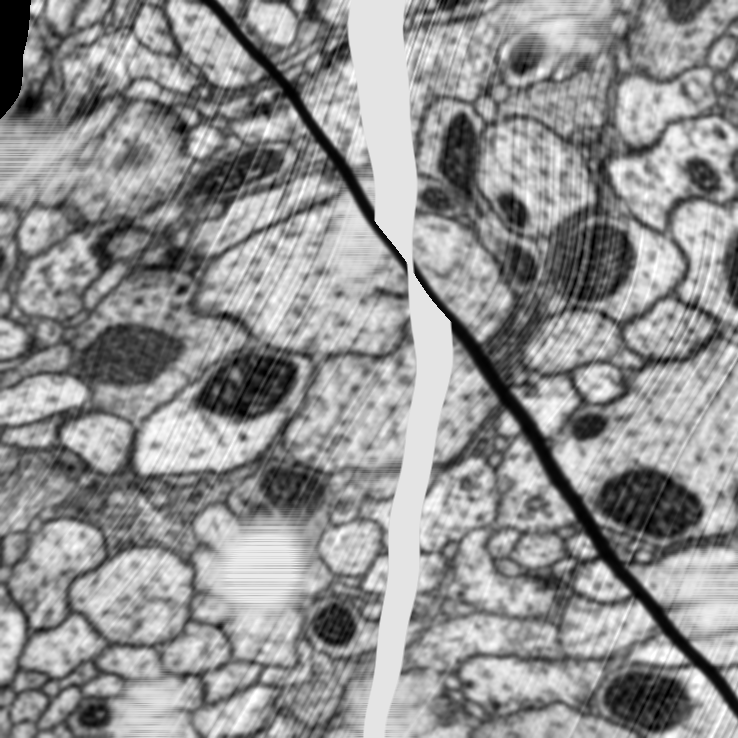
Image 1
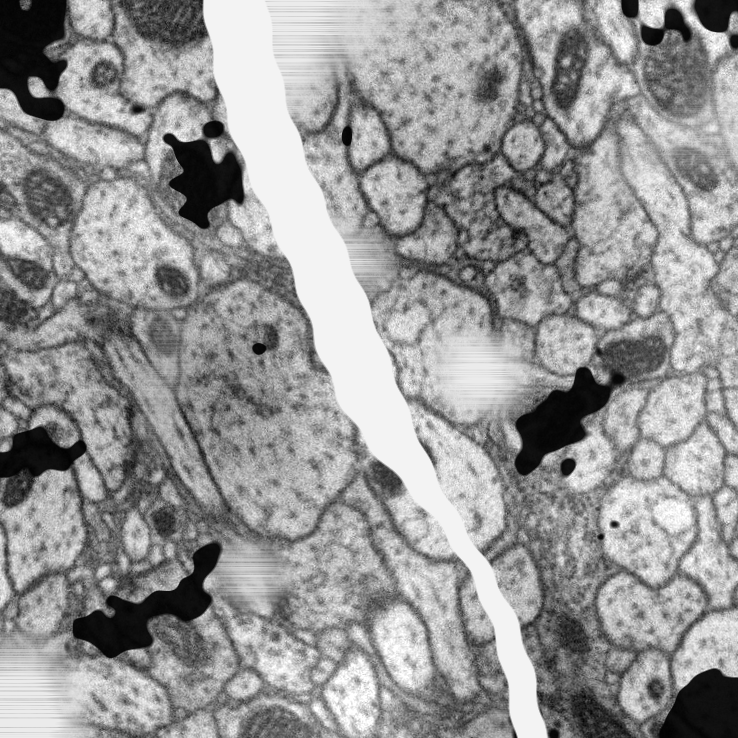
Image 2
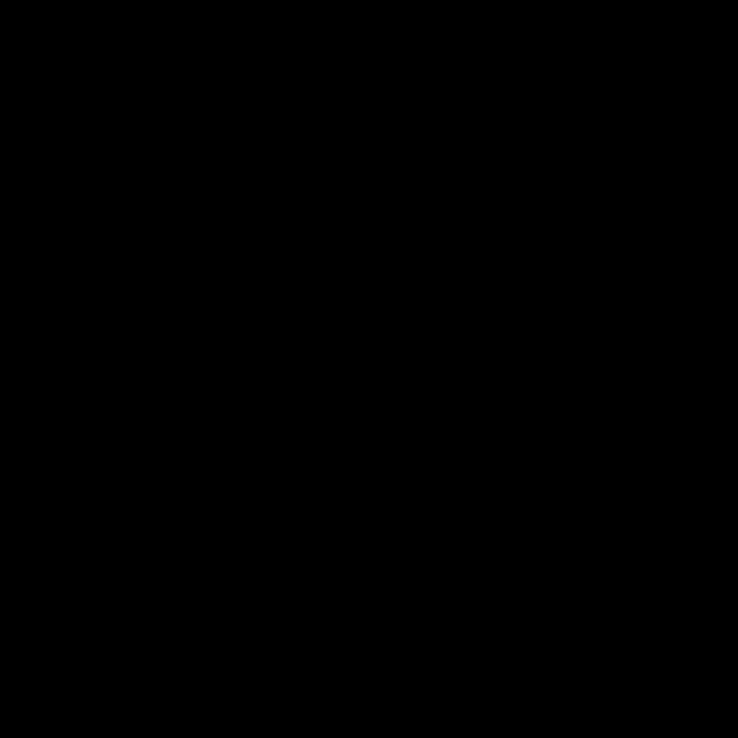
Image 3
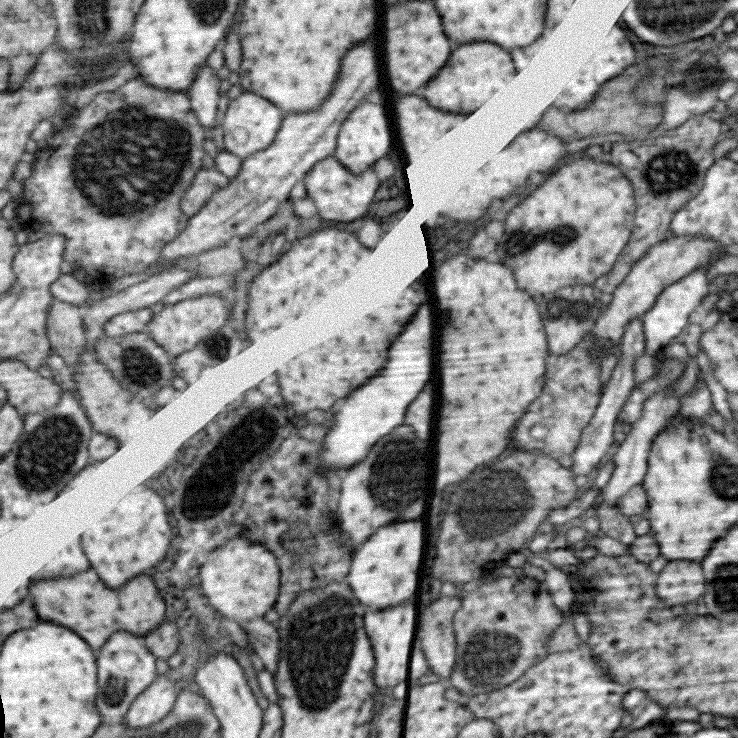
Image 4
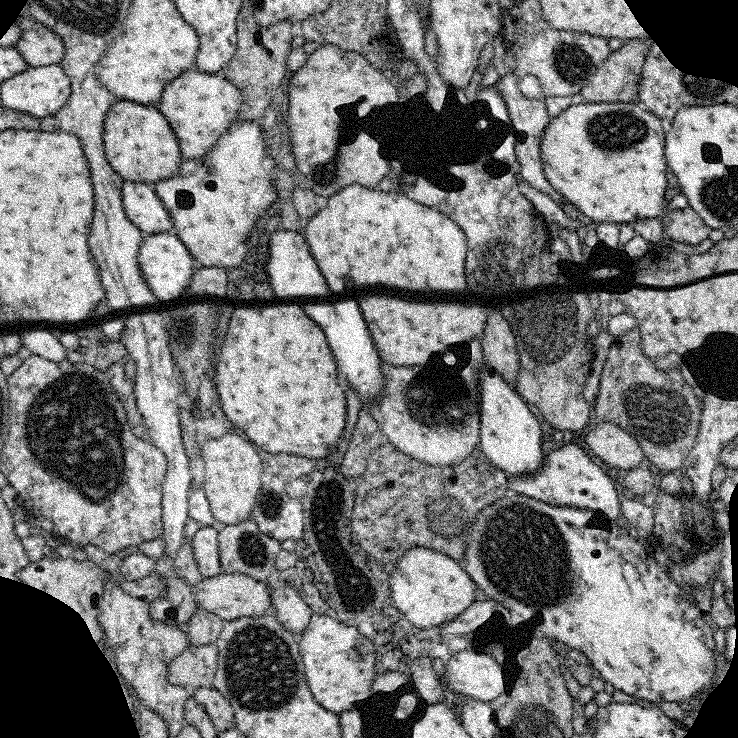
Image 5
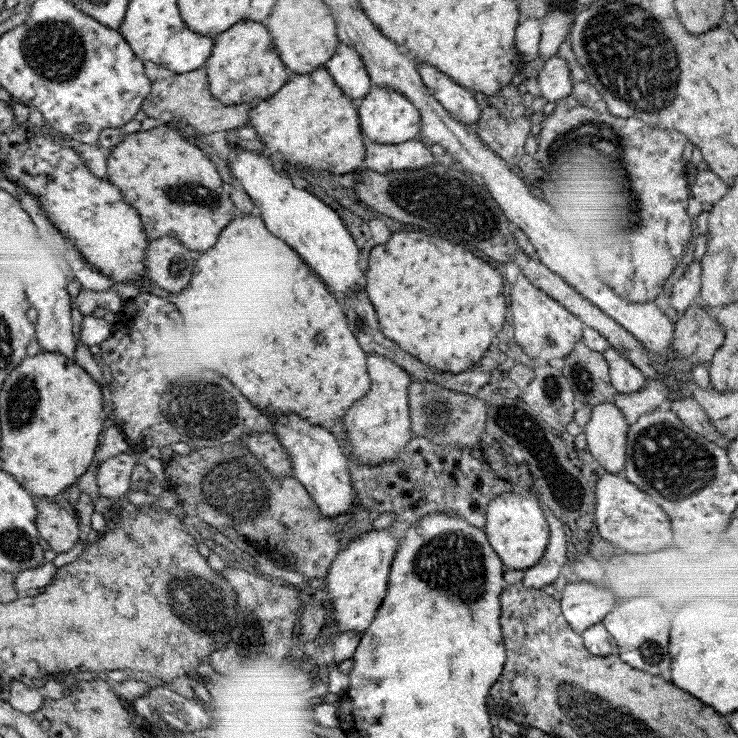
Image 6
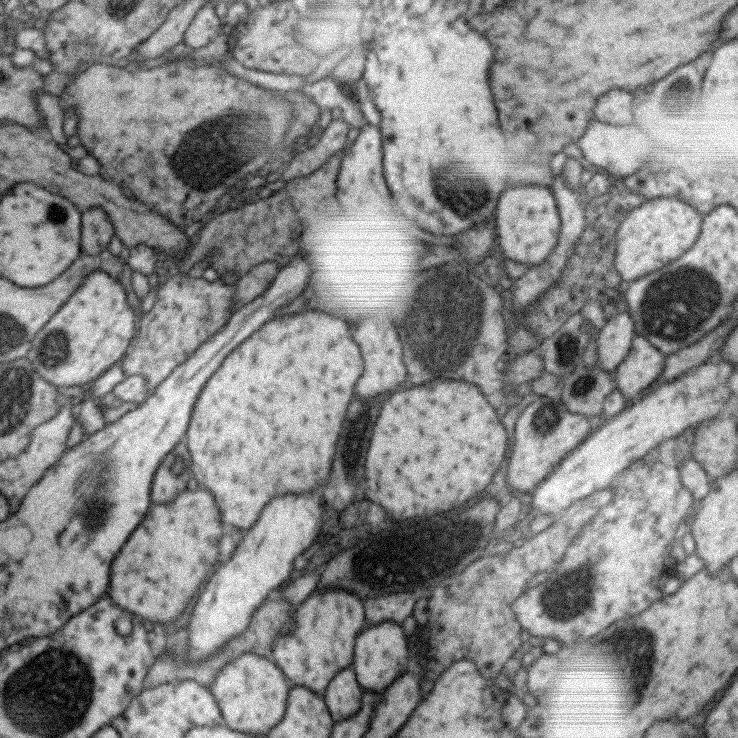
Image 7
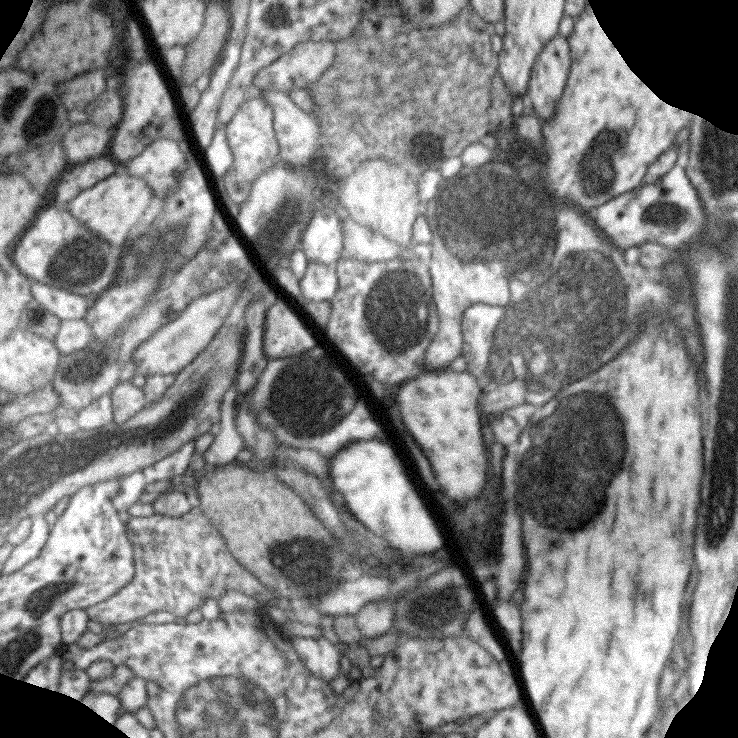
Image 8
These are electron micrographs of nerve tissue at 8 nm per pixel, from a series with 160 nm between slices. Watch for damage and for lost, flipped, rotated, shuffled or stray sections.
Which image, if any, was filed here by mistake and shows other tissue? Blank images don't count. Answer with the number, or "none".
8

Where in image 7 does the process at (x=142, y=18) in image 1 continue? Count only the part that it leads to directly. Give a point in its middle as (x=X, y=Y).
(x=97, y=229)

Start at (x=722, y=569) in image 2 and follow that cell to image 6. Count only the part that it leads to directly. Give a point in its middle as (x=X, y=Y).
(x=689, y=478)

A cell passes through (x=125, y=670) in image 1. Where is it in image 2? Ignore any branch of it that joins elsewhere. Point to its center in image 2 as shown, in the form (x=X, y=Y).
(x=729, y=504)

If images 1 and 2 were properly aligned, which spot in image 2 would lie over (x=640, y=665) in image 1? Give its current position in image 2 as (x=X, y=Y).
(x=653, y=98)

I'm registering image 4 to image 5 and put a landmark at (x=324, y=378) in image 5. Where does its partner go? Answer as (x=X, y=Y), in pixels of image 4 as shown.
(x=360, y=357)

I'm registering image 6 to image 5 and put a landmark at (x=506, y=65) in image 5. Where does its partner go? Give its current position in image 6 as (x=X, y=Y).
(x=35, y=298)

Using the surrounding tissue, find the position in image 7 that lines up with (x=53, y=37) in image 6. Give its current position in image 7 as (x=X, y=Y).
(x=48, y=707)

